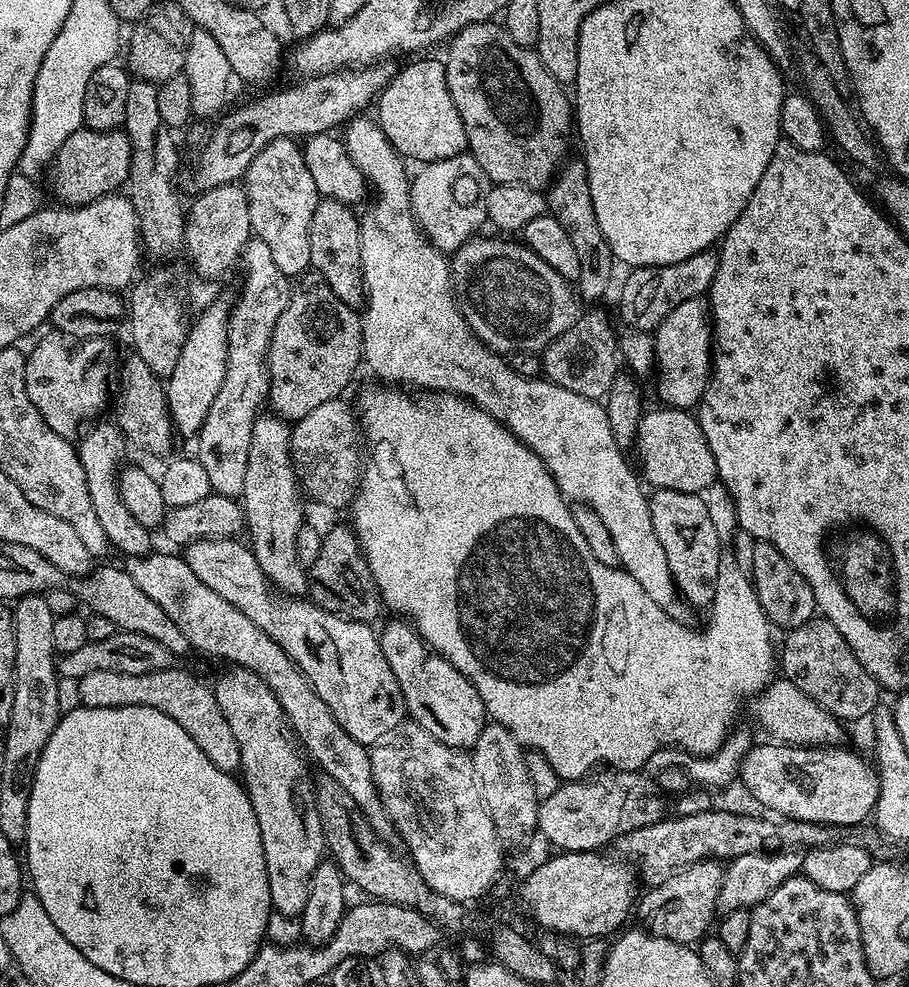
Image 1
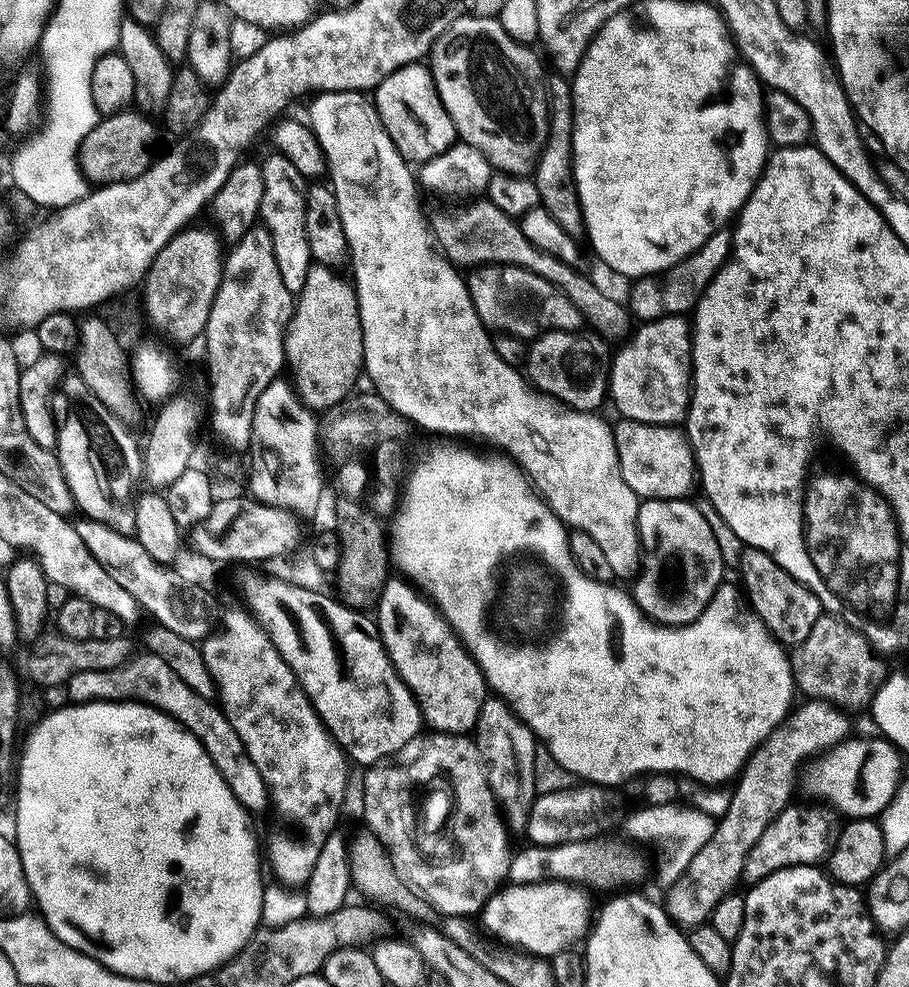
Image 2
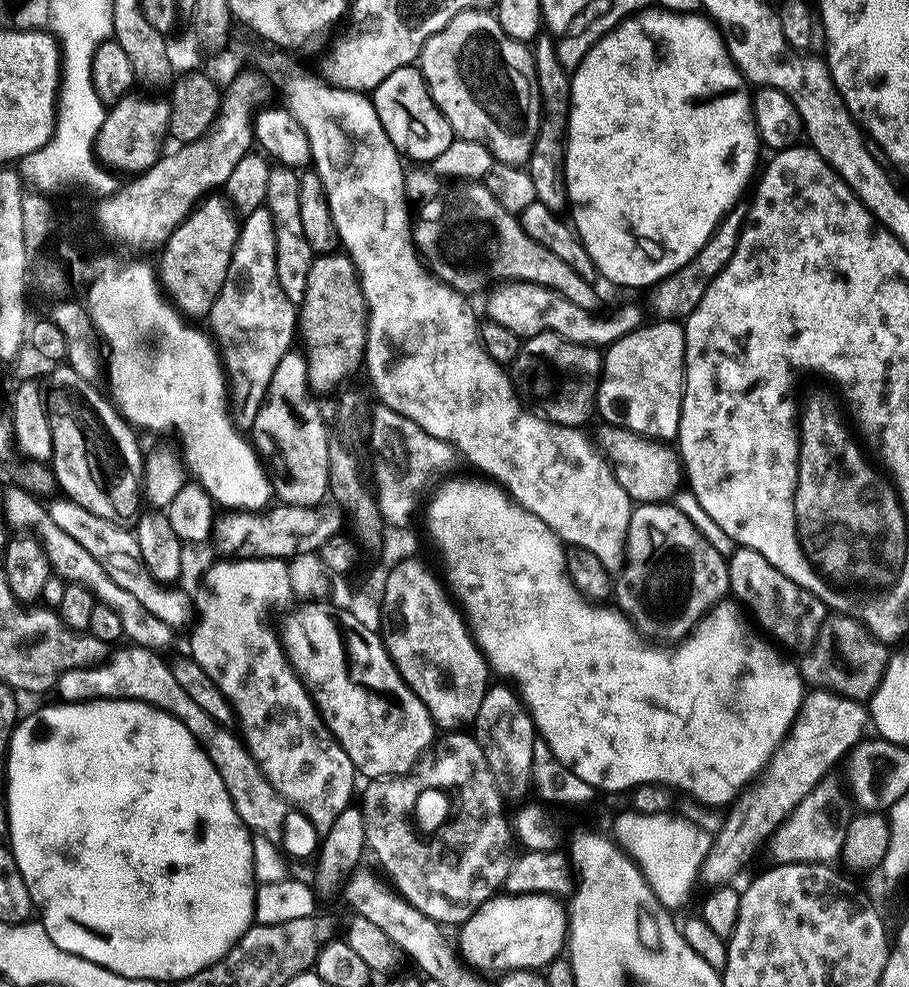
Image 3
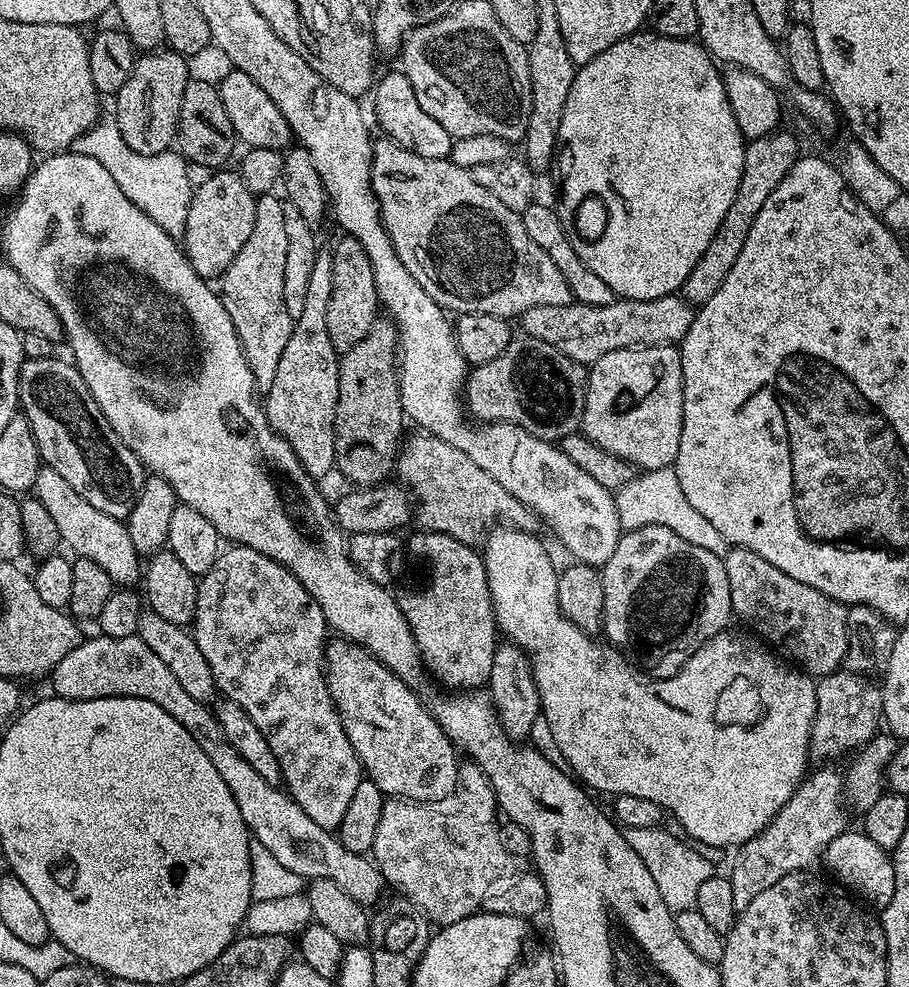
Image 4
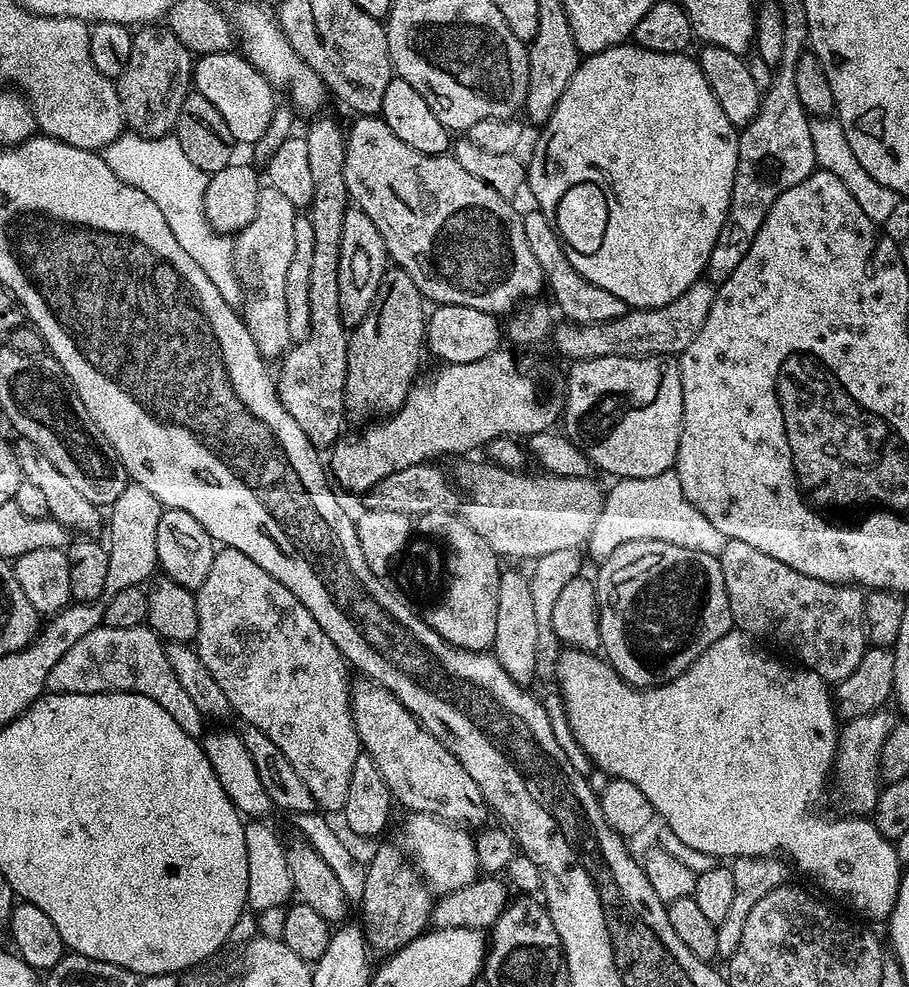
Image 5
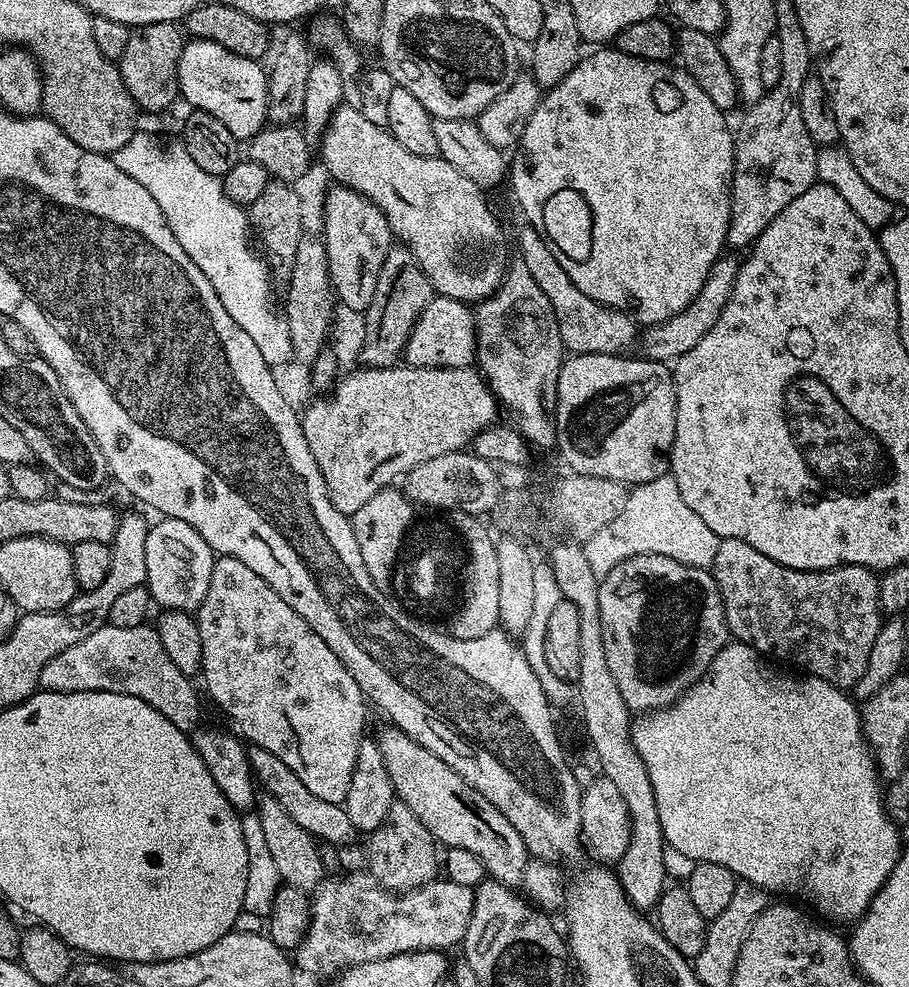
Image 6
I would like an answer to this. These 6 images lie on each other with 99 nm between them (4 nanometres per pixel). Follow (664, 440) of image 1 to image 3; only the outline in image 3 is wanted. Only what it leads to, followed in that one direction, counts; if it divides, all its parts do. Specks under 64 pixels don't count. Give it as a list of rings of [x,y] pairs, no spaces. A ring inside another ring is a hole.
[[[604,424],[598,434],[601,449],[611,464],[619,485],[637,503],[663,503],[672,498],[679,482],[682,482],[682,462],[679,453],[667,443],[641,436],[627,426]]]

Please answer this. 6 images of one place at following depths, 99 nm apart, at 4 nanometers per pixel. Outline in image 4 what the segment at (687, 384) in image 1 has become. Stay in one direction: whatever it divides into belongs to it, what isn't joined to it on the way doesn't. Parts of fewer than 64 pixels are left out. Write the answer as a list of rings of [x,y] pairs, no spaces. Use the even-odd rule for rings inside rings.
[[[650,344],[602,354],[588,368],[582,432],[640,470],[675,465],[682,438],[684,379],[679,347]]]

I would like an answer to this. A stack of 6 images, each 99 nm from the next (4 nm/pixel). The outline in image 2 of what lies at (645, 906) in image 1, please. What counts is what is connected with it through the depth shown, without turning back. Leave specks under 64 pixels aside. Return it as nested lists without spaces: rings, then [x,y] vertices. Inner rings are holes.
[[[805,699],[803,703],[801,708],[793,707],[783,722],[749,756],[735,781],[736,788],[731,789],[730,806],[719,817],[713,836],[694,854],[688,868],[668,888],[666,911],[681,929],[691,930],[709,923],[714,908],[735,889],[732,887],[736,883],[741,883],[746,858],[754,842],[762,838],[762,830],[766,830],[769,822],[789,807],[792,786],[798,782],[800,760],[811,761],[835,744],[849,739],[848,720],[844,717],[847,715],[841,709],[824,700]]]

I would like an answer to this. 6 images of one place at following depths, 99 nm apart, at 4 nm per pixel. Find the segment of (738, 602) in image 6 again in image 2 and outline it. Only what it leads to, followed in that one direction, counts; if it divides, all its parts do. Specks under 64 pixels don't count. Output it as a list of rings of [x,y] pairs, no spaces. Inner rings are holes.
[[[745,547],[740,555],[738,571],[742,591],[758,618],[762,618],[766,630],[770,630],[775,640],[785,646],[801,644],[806,634],[810,634],[814,622],[818,622],[822,615],[820,599],[805,584],[795,580],[786,570],[782,570],[782,566],[778,566],[778,562],[770,558],[770,554],[757,548]]]

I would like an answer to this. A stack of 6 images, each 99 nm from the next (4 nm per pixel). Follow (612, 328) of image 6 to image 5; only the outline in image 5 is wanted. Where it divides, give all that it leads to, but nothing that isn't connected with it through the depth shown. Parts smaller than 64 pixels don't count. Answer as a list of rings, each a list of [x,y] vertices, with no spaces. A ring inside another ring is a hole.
[[[539,210],[531,211],[523,213],[526,242],[530,242],[530,252],[534,254],[534,258],[538,258],[538,266],[542,266],[544,283],[547,291],[552,291],[552,296],[556,299],[555,307],[558,312],[560,307],[560,312],[564,315],[561,317],[573,324],[608,324],[622,318],[626,311],[622,298],[614,298],[610,290],[602,290],[602,286],[594,286],[586,278],[582,278],[582,274],[578,274],[574,266],[570,266],[569,249],[560,239],[550,217]]]

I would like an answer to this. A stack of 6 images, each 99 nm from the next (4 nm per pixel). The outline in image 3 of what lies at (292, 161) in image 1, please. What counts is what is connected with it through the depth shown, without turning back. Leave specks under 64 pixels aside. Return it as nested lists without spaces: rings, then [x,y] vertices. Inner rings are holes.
[[[283,166],[270,167],[270,179],[266,185],[264,204],[272,215],[276,231],[276,269],[278,282],[286,290],[286,298],[299,305],[306,294],[306,278],[310,278],[310,266],[314,253],[306,234],[302,234],[302,206],[300,205],[300,178],[297,169]]]

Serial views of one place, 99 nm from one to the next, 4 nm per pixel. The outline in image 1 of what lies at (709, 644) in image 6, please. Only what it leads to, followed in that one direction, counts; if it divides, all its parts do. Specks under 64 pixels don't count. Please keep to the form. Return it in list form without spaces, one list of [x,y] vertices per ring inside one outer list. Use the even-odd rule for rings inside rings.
[[[657,488],[651,493],[648,509],[650,522],[654,524],[654,534],[658,536],[658,542],[666,552],[666,562],[676,583],[676,591],[685,597],[692,596],[695,592],[701,592],[704,598],[711,597],[718,582],[722,542],[718,538],[714,522],[710,522],[703,495]]]

